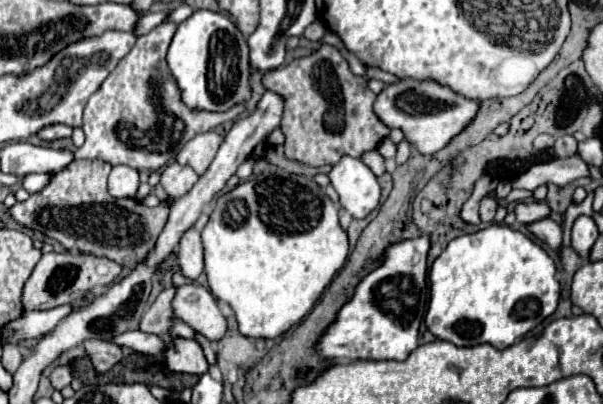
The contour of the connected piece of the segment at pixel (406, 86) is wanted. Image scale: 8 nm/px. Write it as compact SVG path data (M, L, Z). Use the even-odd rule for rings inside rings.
M403 78L395 84L385 86L373 104L373 112L387 128L399 128L405 140L417 148L419 154L431 156L445 148L451 138L461 134L477 116L481 102L465 98L435 80L417 82L415 78Z

